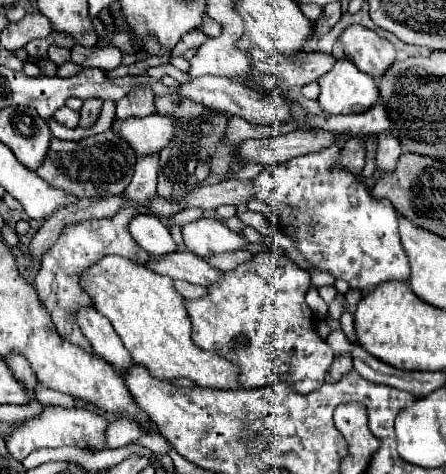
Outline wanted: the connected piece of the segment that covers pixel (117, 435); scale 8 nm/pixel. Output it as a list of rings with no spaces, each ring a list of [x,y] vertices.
[[[120,418],[108,424],[106,432],[104,432],[104,442],[106,442],[106,450],[110,448],[122,448],[130,442],[136,442],[146,430],[142,426],[138,426],[136,422],[128,420],[128,418]]]

